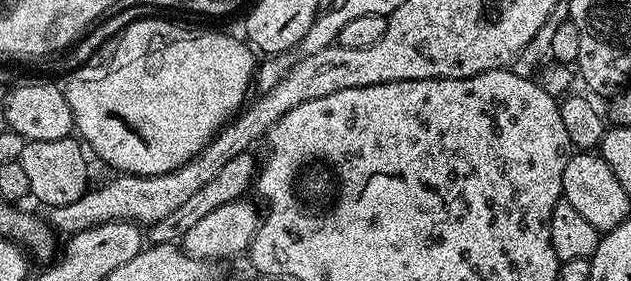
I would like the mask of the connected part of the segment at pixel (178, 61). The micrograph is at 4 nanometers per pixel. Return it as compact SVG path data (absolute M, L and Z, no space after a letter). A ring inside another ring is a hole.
M167 20L133 21L119 40L123 52L116 54L108 68L84 66L66 77L62 90L75 119L74 131L80 132L82 143L109 167L116 168L116 173L157 176L177 170L244 107L243 99L257 76L257 59L256 53L240 40L223 32L194 32Z

